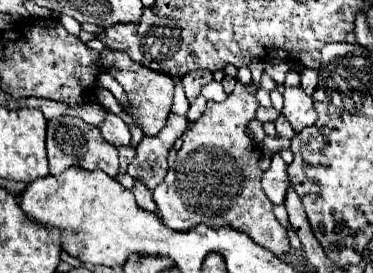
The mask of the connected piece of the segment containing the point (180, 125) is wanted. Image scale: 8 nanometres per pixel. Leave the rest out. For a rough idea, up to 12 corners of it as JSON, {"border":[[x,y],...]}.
{"border":[[169,115],[157,137],[143,137],[127,173],[153,191],[167,173],[167,155],[187,129]]}

